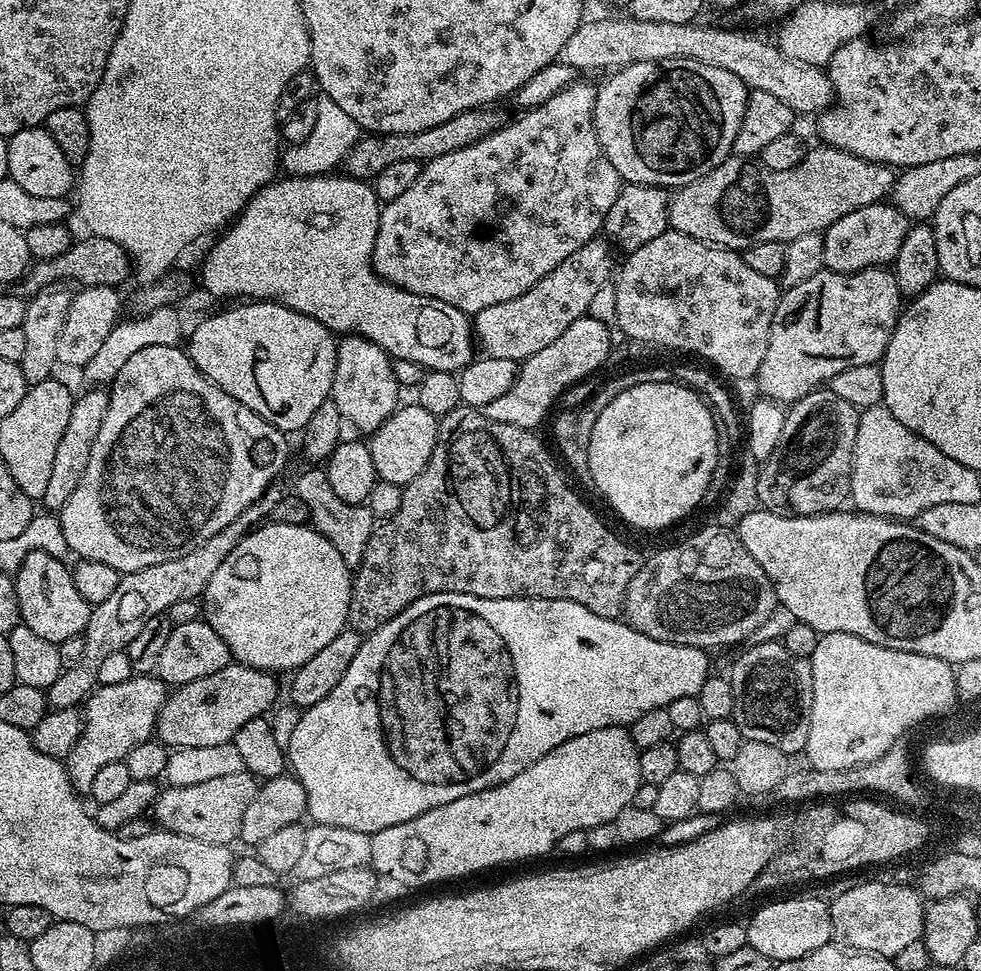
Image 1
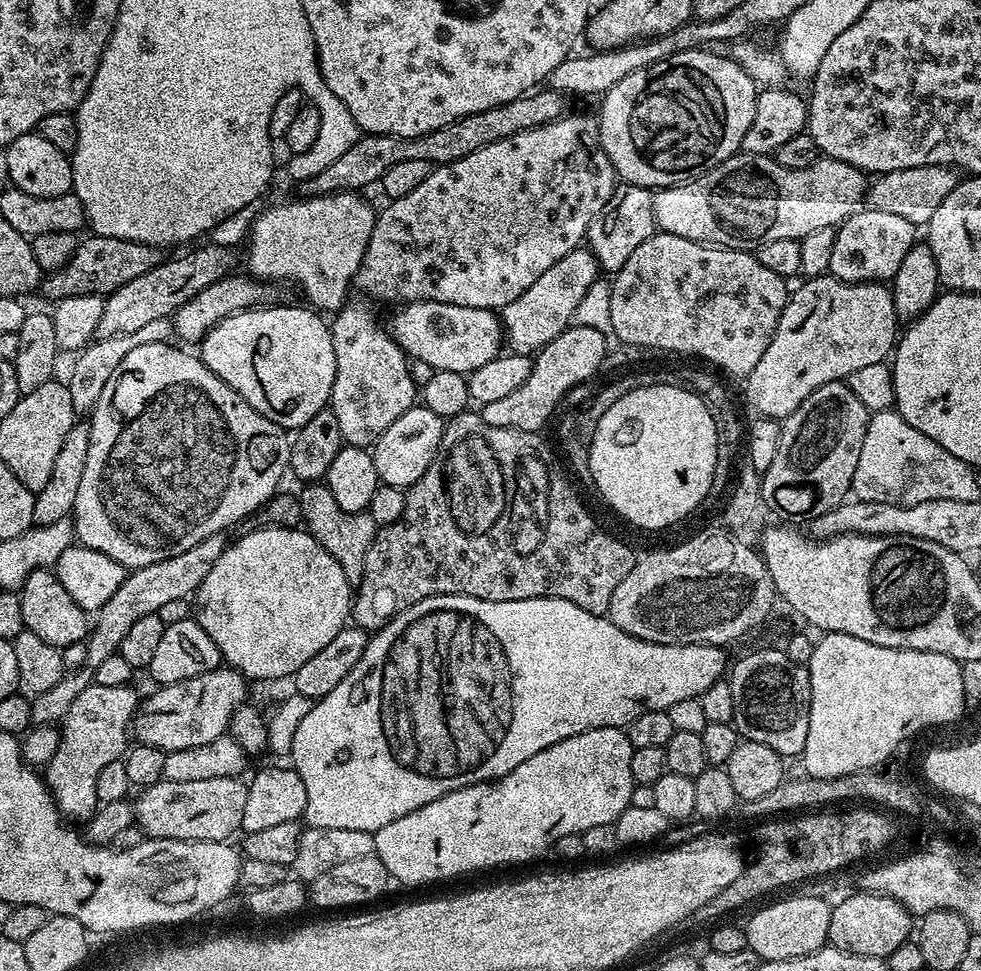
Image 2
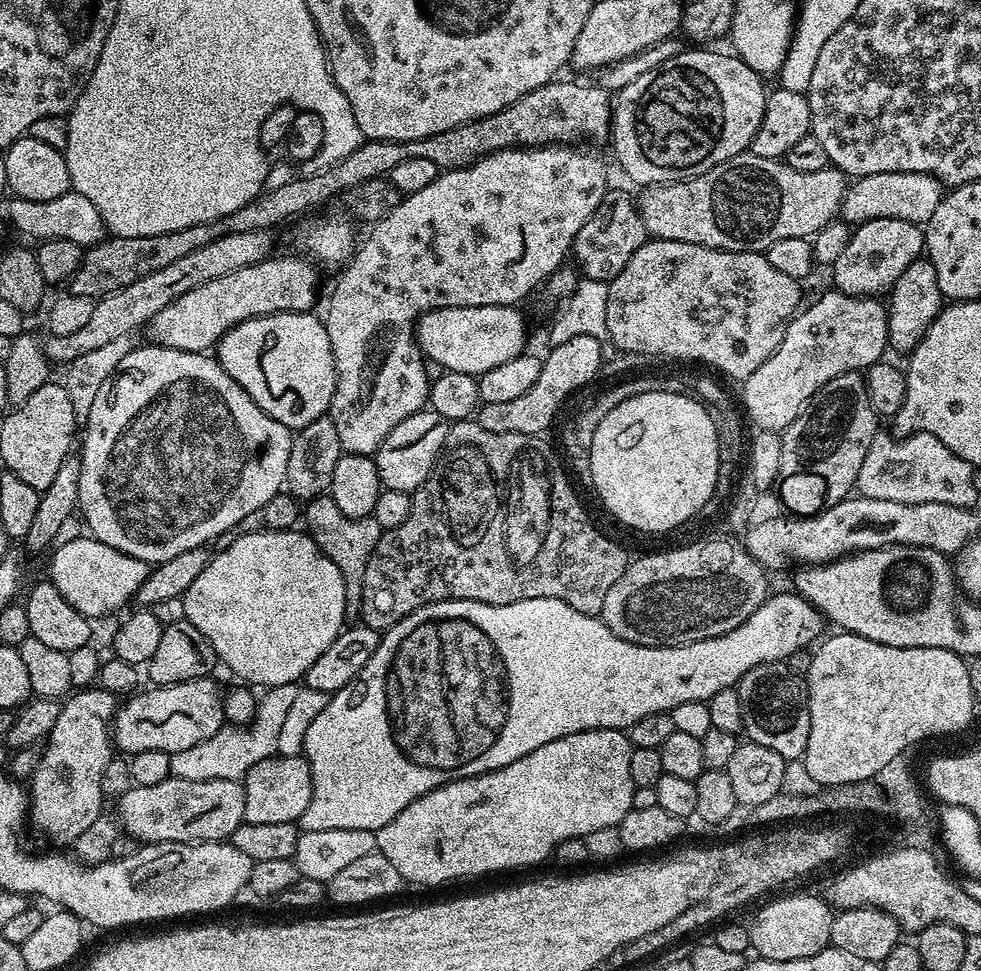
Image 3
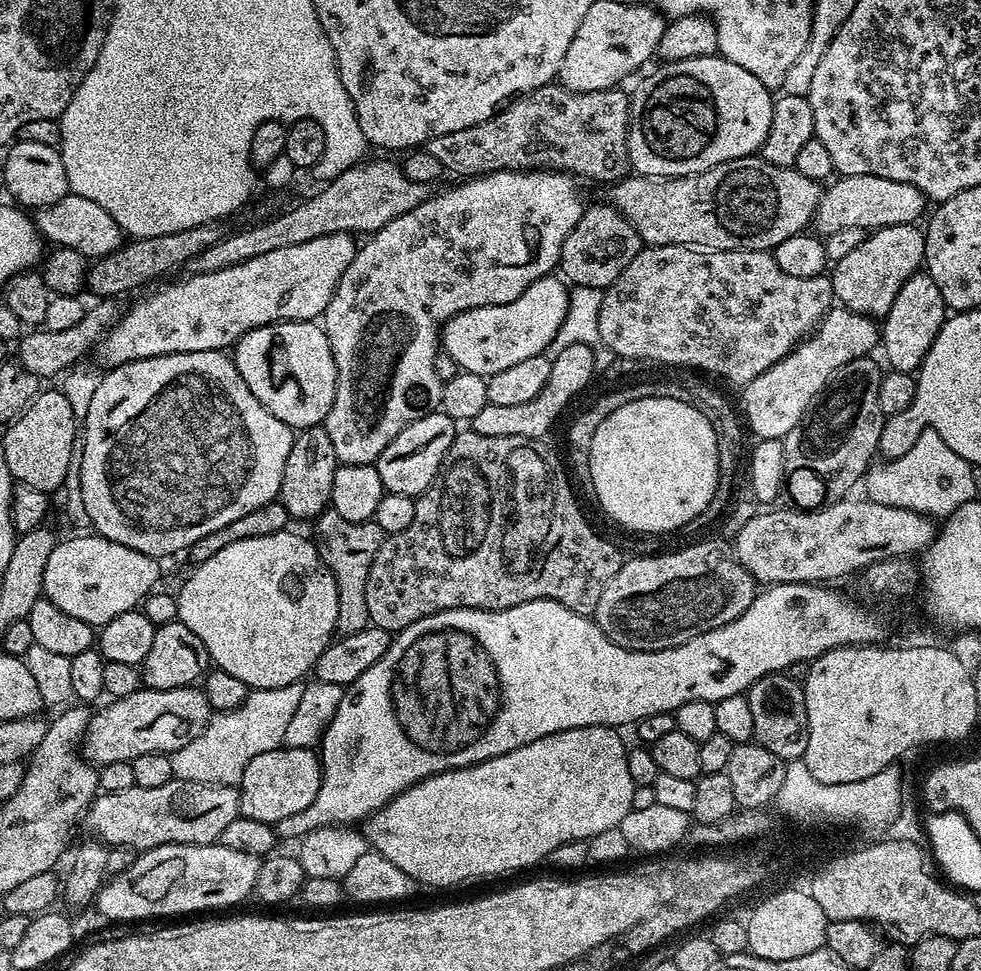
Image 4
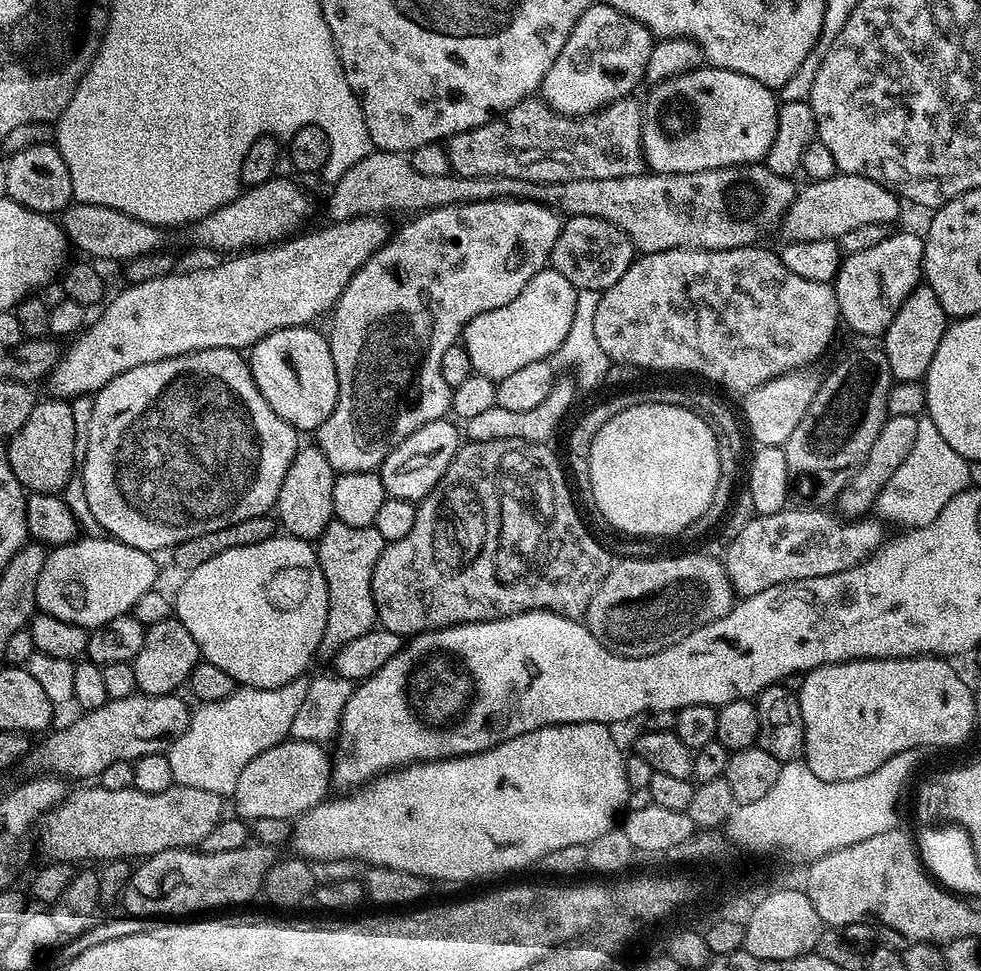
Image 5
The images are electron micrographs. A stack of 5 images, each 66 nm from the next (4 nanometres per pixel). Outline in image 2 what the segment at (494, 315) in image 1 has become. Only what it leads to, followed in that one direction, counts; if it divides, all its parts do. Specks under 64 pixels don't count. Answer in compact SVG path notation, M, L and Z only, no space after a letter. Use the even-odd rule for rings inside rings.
M581 246L574 249L566 258L558 258L530 290L518 294L514 302L499 309L498 315L504 330L507 347L511 351L532 356L545 348L558 334L562 334L573 323L574 310L578 310L578 302L600 276L600 267L591 251Z

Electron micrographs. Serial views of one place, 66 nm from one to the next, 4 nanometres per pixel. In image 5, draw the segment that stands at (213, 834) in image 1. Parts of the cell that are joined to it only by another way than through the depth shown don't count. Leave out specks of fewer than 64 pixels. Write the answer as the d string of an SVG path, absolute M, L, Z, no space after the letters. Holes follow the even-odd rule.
M173 783L172 787L162 790L162 794L146 794L139 792L136 788L130 787L126 790L106 790L99 786L80 786L77 790L69 791L64 797L63 802L56 808L52 809L46 817L46 825L48 829L44 832L44 837L41 838L40 844L44 847L44 852L48 855L47 859L52 862L77 862L76 860L100 860L99 862L107 862L109 860L126 860L129 858L147 858L165 852L171 848L191 848L195 849L206 838L206 834L210 834L210 830L214 830L214 826L218 826L218 822L225 819L224 804L225 797L214 794L210 790L198 790L194 786L182 786L181 784Z

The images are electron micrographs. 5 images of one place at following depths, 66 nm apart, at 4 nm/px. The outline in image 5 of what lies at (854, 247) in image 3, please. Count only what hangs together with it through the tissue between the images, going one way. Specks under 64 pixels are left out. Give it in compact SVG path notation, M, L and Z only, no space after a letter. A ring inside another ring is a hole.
M893 231L878 246L845 255L834 281L841 321L860 336L883 337L894 322L894 314L898 314L898 306L921 283L923 266L924 238L912 232Z

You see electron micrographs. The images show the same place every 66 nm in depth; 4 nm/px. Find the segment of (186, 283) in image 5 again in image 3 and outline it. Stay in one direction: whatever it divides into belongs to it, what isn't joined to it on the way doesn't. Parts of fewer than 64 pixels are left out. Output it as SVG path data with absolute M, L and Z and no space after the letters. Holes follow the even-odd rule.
M273 254L254 266L246 266L246 270L234 270L234 274L225 274L223 278L214 278L214 282L202 282L202 286L186 290L186 294L174 298L174 302L154 314L146 328L152 335L149 336L151 343L174 350L208 352L215 349L225 332L244 320L279 312L312 312L320 276L316 273L317 265L300 256Z

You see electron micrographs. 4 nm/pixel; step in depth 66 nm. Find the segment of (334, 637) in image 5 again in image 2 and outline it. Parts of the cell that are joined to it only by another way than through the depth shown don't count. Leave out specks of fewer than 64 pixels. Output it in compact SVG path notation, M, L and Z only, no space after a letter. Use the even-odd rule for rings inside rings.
M308 482L299 489L302 506L303 527L314 539L342 566L342 574L346 574L348 583L358 586L362 582L362 570L366 570L366 550L370 550L370 542L376 537L377 524L367 512L347 512L338 506L334 494L330 494L327 483Z

